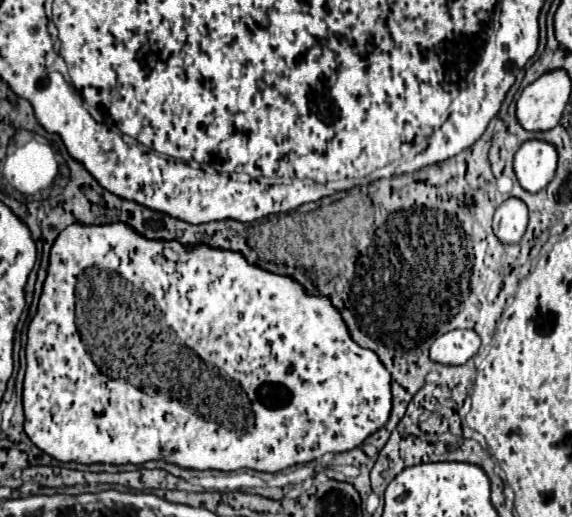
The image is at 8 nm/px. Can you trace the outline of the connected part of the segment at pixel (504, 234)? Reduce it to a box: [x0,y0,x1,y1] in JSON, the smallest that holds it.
[492,199,528,245]

